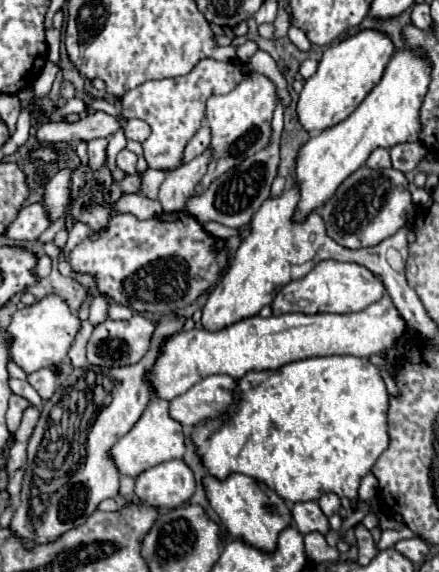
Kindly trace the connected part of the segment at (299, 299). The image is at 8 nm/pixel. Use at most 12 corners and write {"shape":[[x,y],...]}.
{"shape":[[318,262],[272,312],[360,312],[384,294],[356,262]]}

